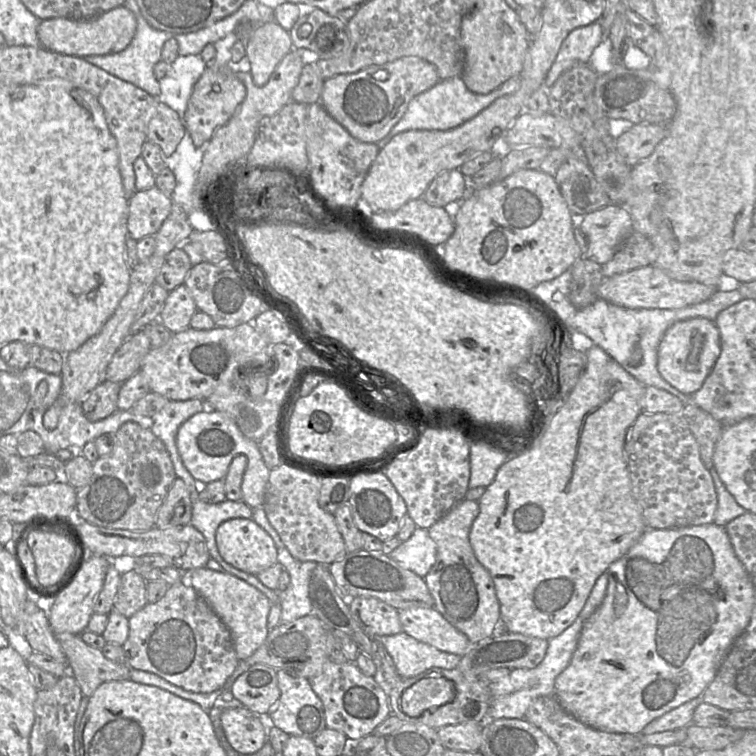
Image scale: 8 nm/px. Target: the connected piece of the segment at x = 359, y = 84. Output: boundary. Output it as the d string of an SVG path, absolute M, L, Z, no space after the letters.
M402 57L355 73L325 79L320 103L351 136L362 142L376 143L402 118L413 97L429 90L439 81L433 64L417 57Z

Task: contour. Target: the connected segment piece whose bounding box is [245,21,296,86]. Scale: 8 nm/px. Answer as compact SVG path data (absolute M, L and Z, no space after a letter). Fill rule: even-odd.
M271 21L260 25L246 41L246 55L255 85L265 85L282 59L294 48L289 31Z

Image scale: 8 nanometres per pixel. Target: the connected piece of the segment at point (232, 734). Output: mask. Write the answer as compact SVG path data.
M245 707L224 708L221 723L227 741L242 755L258 752L267 741L267 725Z

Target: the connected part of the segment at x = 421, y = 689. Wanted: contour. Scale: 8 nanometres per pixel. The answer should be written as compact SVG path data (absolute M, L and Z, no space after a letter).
M446 678L421 679L402 695L401 708L409 717L418 717L431 707L450 703L455 698L454 684Z

